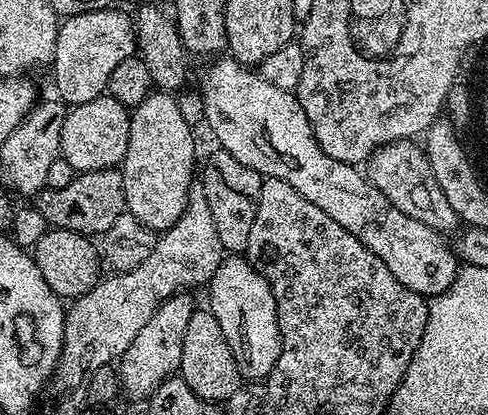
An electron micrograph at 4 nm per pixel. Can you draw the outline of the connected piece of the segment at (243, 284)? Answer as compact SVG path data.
M229 255L222 260L221 266L210 279L207 292L209 312L219 319L219 327L223 327L223 335L227 335L227 347L231 347L231 355L235 355L235 363L239 367L242 378L249 383L261 383L268 378L269 372L275 367L281 350L281 332L279 331L279 315L275 295L271 291L271 283L244 256Z

